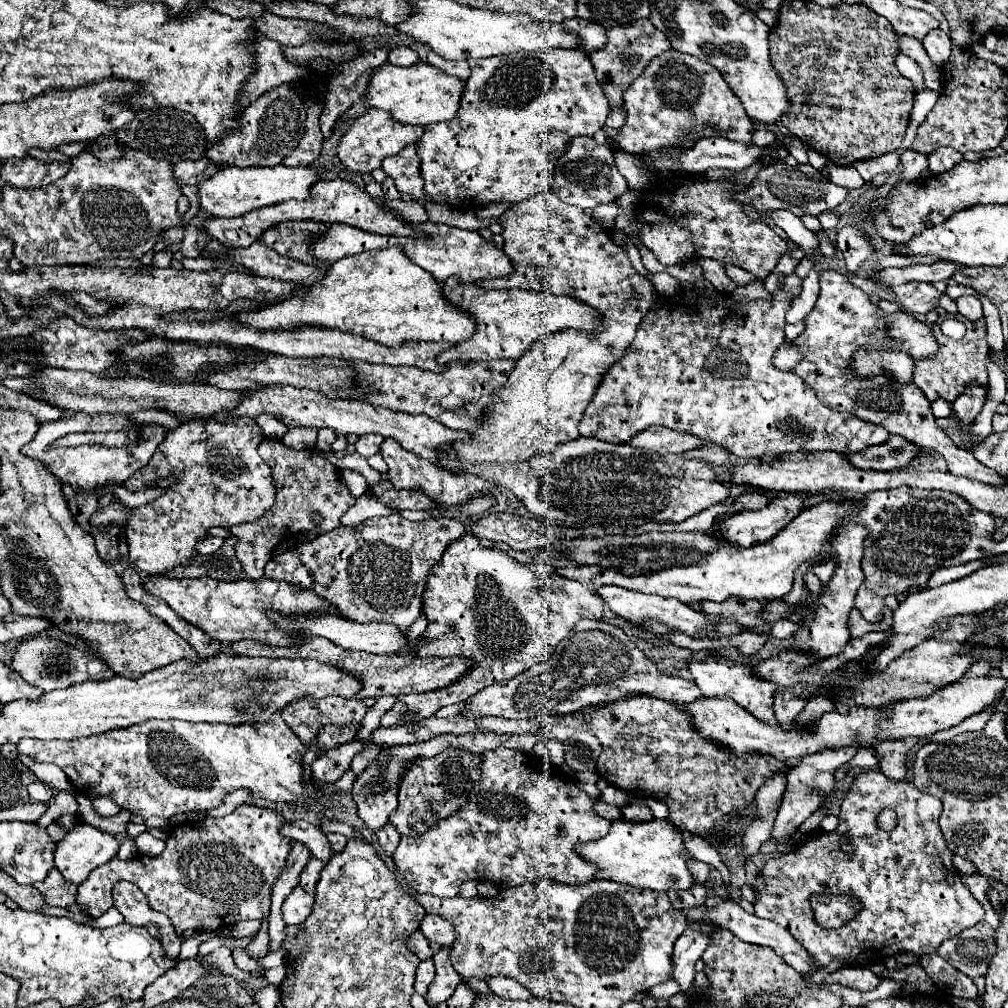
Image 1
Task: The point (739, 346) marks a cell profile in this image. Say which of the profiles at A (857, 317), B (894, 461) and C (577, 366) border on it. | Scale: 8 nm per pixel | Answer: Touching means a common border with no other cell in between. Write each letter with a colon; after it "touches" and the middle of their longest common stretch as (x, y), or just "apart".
A: touches (836, 409)
B: touches (869, 446)
C: touches (609, 368)

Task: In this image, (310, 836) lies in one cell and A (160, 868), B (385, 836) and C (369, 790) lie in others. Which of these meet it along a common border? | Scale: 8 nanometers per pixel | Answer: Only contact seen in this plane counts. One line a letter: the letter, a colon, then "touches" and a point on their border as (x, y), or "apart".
A: touches (285, 836)
B: apart
C: apart

